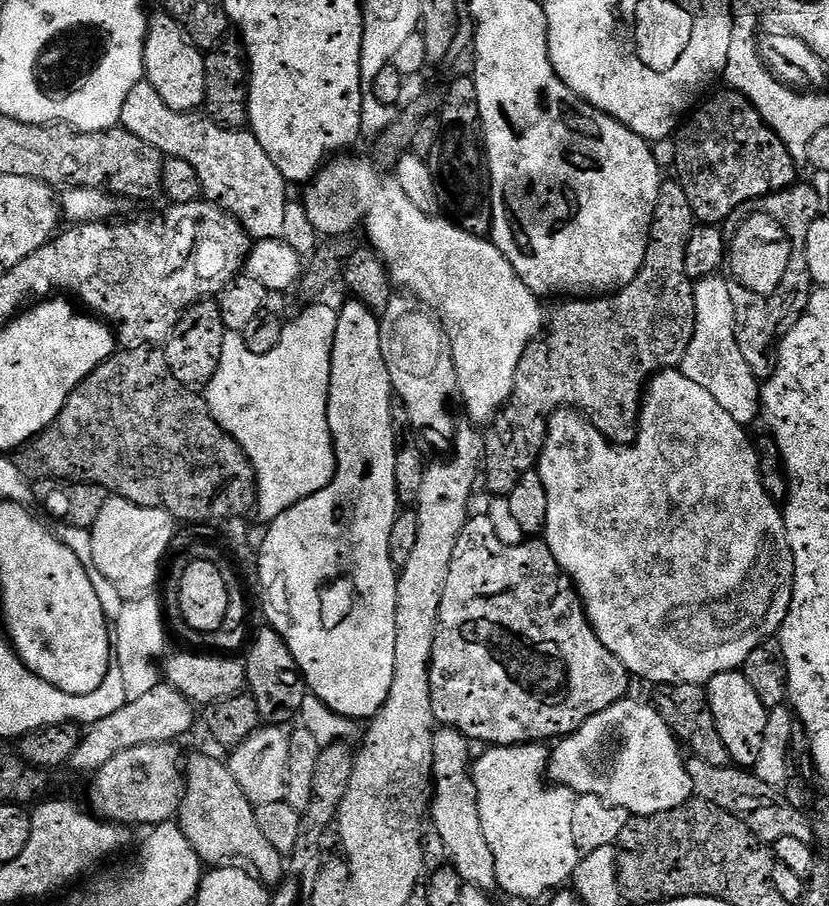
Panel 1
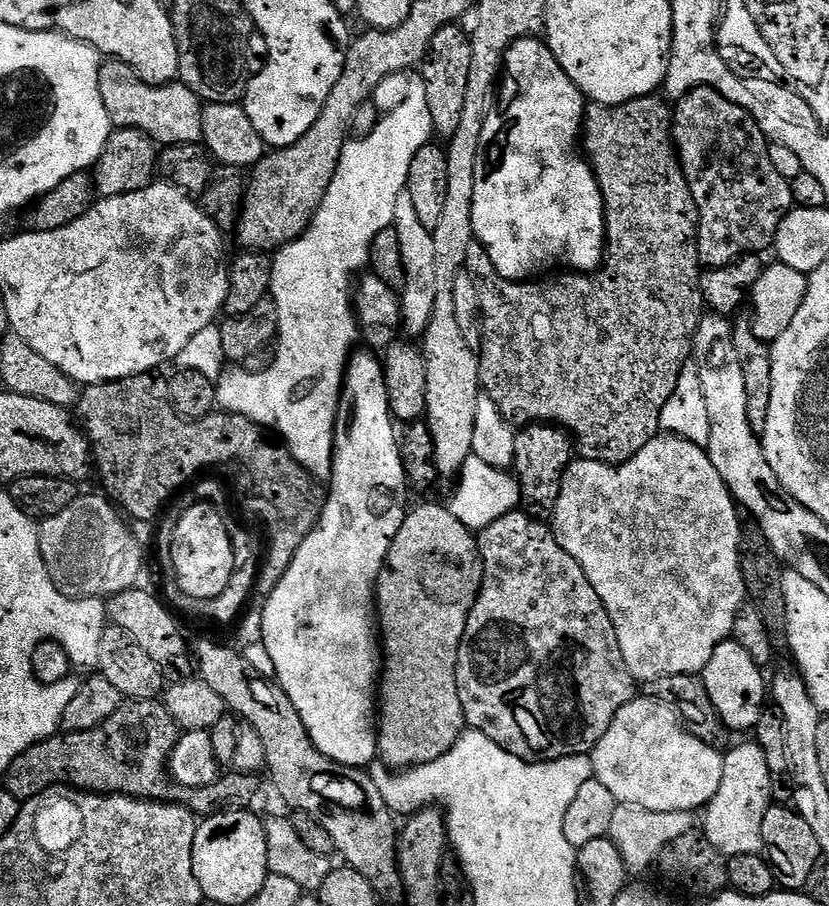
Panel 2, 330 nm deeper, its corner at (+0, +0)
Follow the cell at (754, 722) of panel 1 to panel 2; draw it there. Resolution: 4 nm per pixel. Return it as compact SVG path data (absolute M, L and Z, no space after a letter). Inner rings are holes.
M729 638L716 647L714 654L710 654L710 662L706 662L702 675L706 694L710 694L710 702L714 702L714 710L718 710L725 726L733 733L744 732L747 728L748 731L755 729L766 707L766 676L764 680L765 673L756 665L754 658L750 658L750 654L746 654L746 650L742 650L736 640Z

